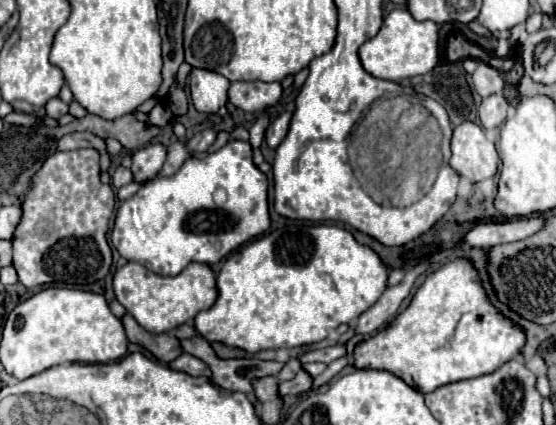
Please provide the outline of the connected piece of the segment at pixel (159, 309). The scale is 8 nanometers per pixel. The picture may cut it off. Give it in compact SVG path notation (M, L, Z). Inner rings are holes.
M127 262L113 276L113 290L127 312L149 332L169 332L195 318L197 312L213 306L217 298L215 274L207 264L191 262L177 276L159 276L139 262Z

